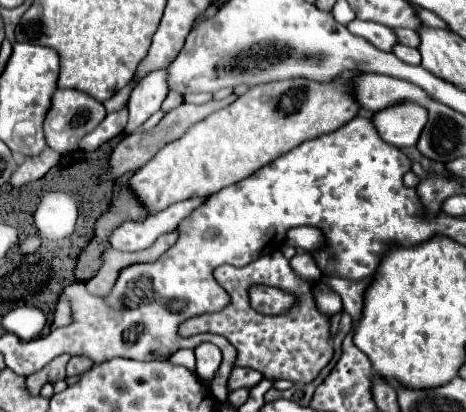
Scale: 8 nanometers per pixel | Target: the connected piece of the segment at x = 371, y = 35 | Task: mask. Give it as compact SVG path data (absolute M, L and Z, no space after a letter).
M355 19L347 25L347 29L363 39L367 39L371 45L375 45L377 49L383 49L383 51L391 51L391 47L397 43L395 39L395 33L381 25L381 23L375 23L375 21L363 21L363 19Z

